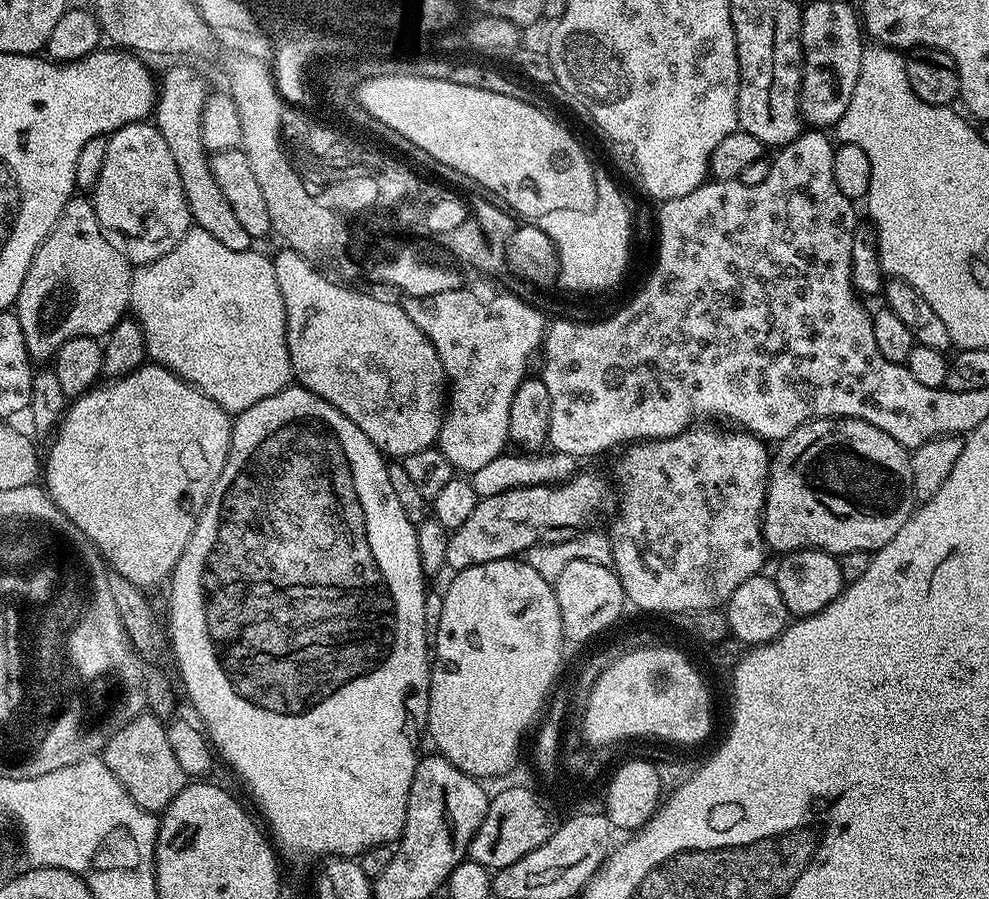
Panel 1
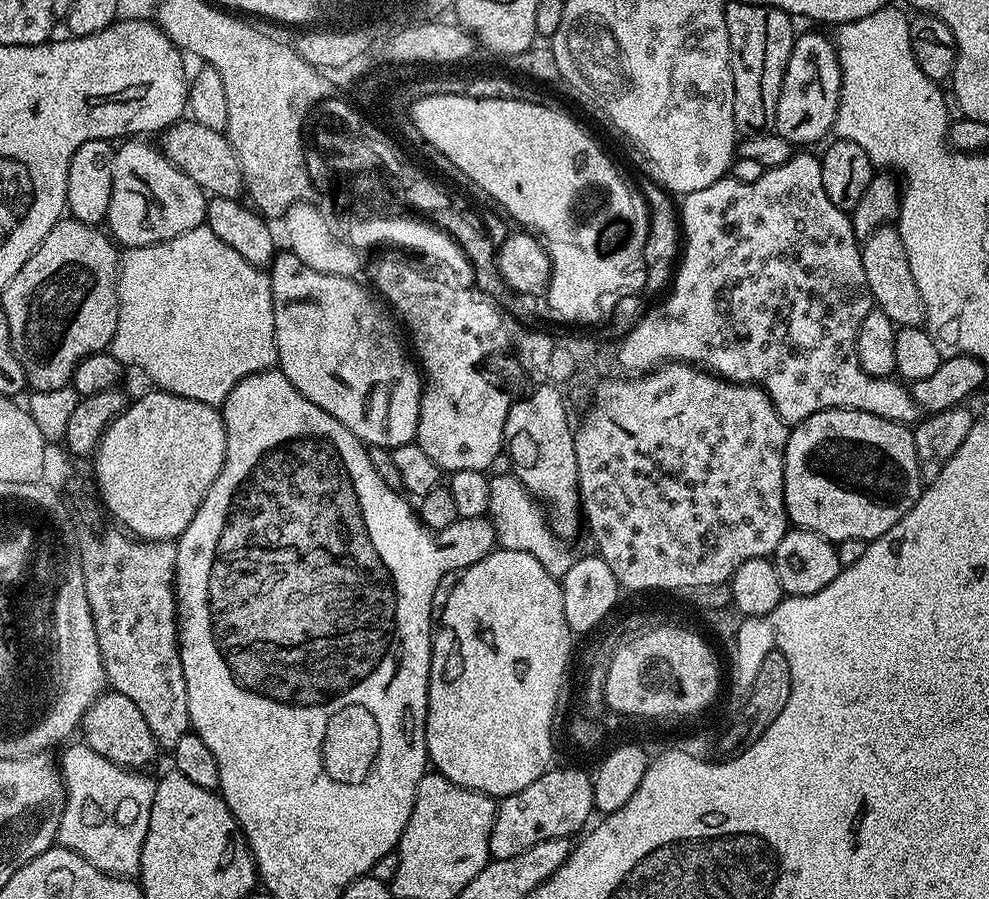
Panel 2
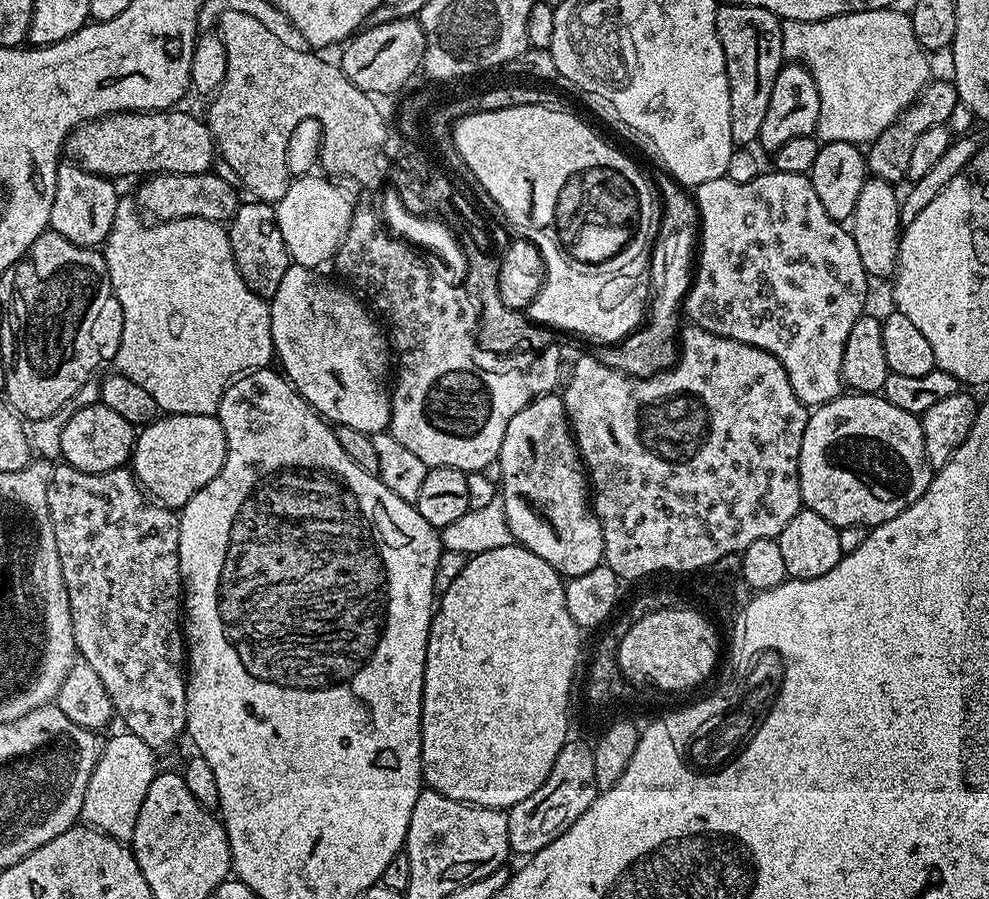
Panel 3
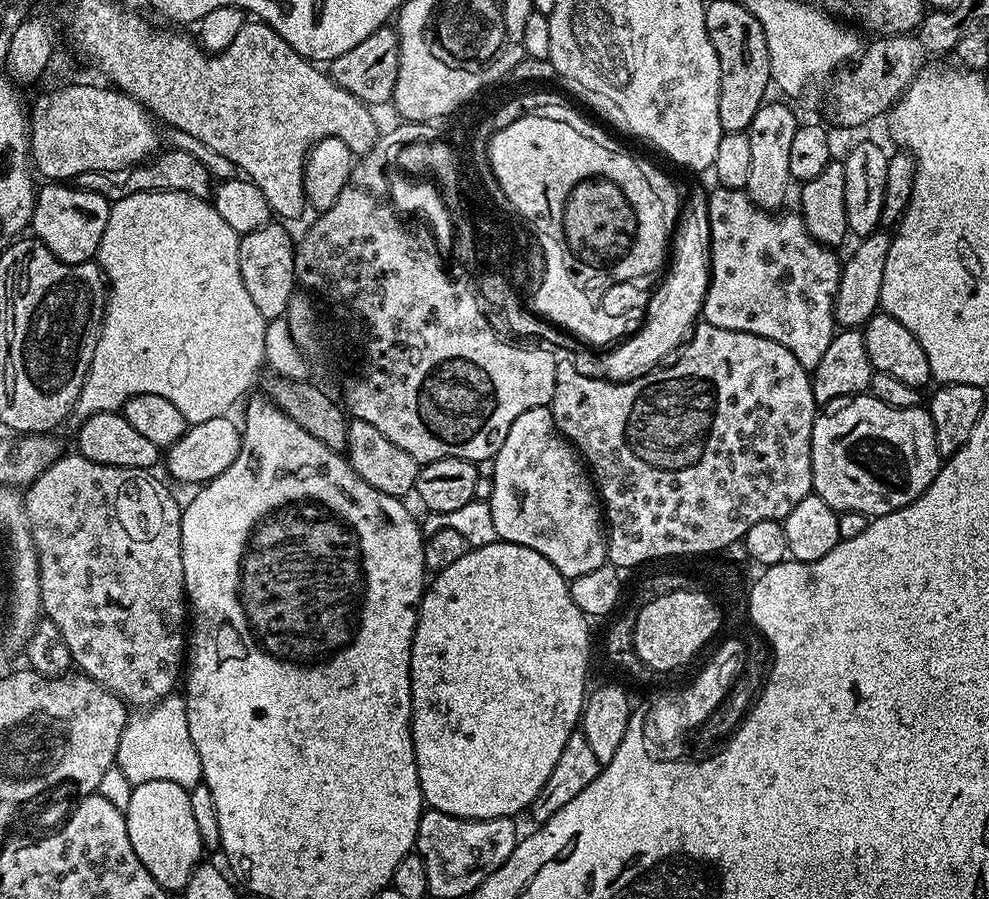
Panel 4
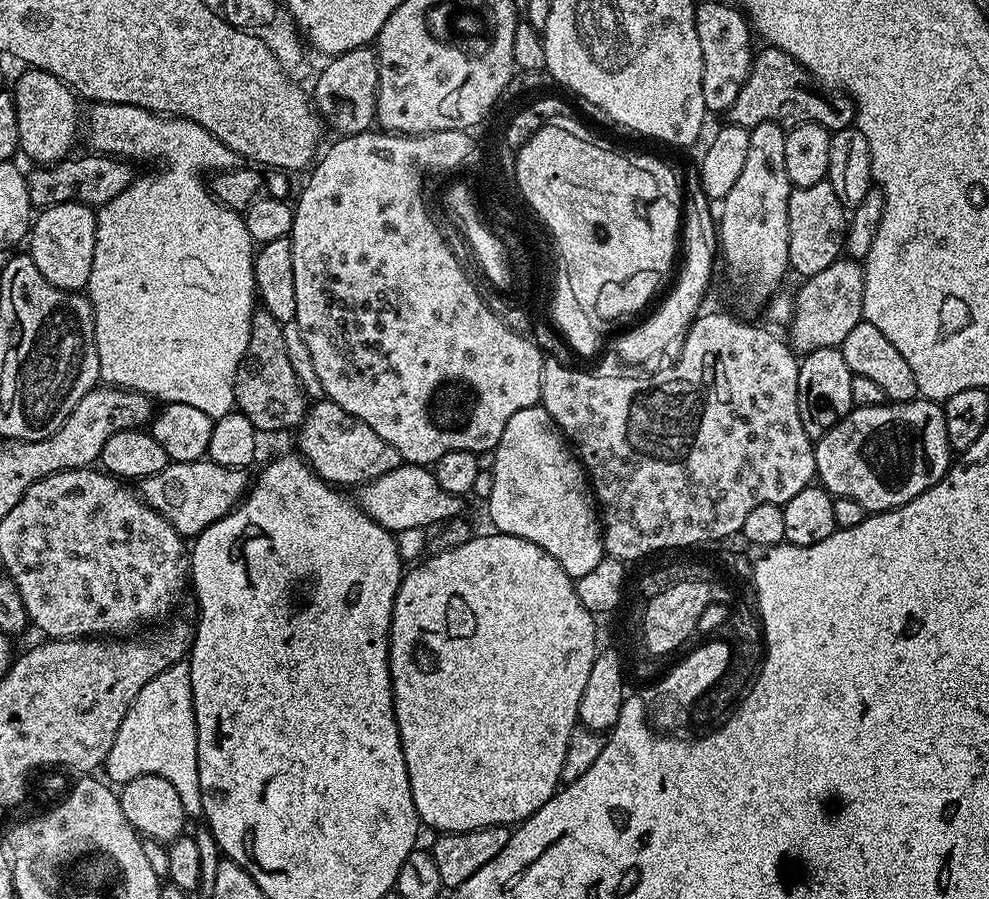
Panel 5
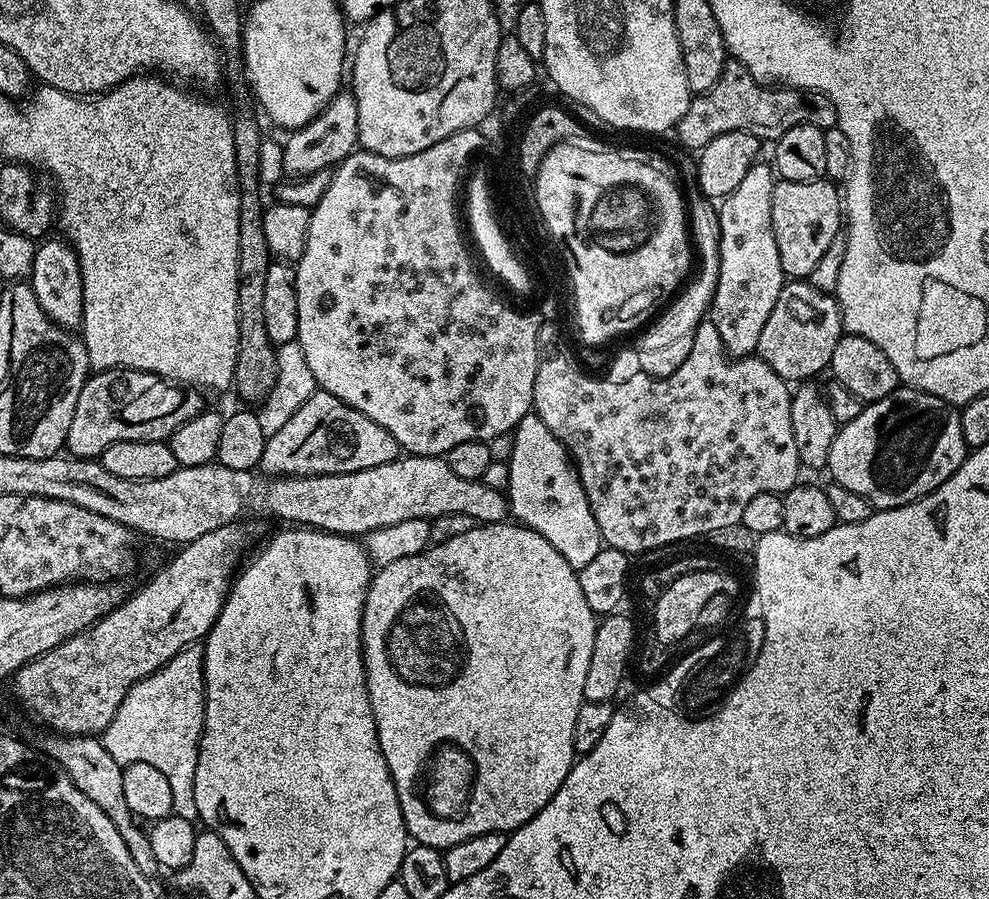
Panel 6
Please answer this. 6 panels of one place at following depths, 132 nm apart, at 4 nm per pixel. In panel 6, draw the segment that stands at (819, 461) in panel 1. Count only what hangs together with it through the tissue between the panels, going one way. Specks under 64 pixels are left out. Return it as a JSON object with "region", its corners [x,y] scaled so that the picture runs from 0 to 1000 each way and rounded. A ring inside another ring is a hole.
{"region":[[[910,429],[896,443],[875,448],[868,465],[846,475],[835,525],[841,528],[840,533],[847,541],[855,541],[855,545],[872,549],[872,554],[881,558],[883,566],[907,565],[952,541],[952,536],[957,536],[957,532],[961,532],[961,527],[973,518],[980,502],[973,487],[970,457],[964,451],[939,436]]]}

